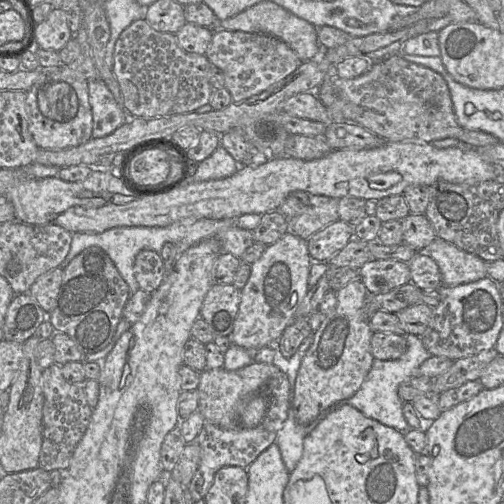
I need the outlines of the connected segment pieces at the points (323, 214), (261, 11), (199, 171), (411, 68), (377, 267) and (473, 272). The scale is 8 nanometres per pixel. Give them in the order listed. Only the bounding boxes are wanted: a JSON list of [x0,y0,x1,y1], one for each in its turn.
[[277,191,339,240],[216,1,322,62],[184,144,240,181],[327,54,499,147],[359,259,411,294],[419,238,488,287]]

